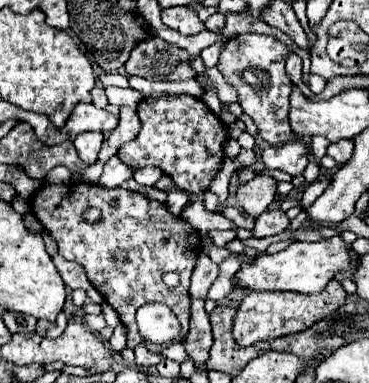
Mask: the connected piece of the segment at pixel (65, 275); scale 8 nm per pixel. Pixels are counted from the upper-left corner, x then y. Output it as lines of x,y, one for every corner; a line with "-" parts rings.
55,254
53,256
53,262
57,266
57,272
61,274
63,282
69,286
69,288
83,288
87,290
91,286
87,274
83,268
77,266
77,262
71,262
71,260
65,260
61,254

